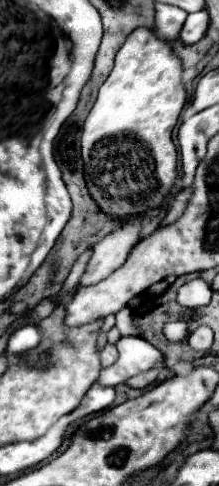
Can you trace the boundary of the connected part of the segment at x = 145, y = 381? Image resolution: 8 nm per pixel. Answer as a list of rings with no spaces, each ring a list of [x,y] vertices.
[[[147,371],[147,373],[141,373],[141,375],[135,375],[135,377],[127,379],[125,383],[127,383],[129,387],[133,387],[133,389],[145,389],[145,387],[149,387],[155,379],[157,379],[157,371]]]

